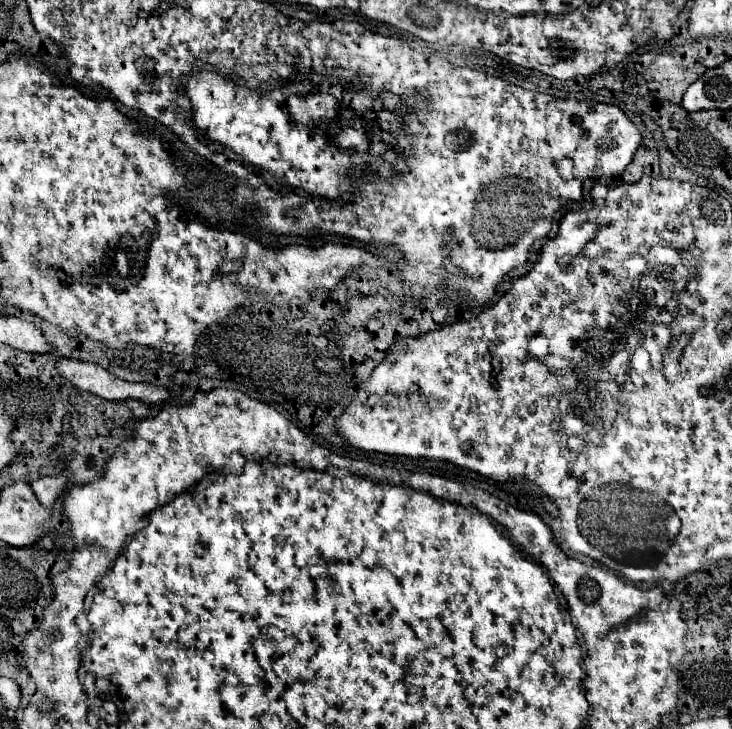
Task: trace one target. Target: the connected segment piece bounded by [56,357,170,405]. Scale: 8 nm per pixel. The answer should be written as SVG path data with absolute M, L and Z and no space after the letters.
M66 357L58 359L56 371L74 387L82 391L90 391L108 401L124 401L132 397L156 405L170 399L170 393L164 387L152 387L148 383L128 383L116 379L100 365L78 361L78 359L66 359Z

